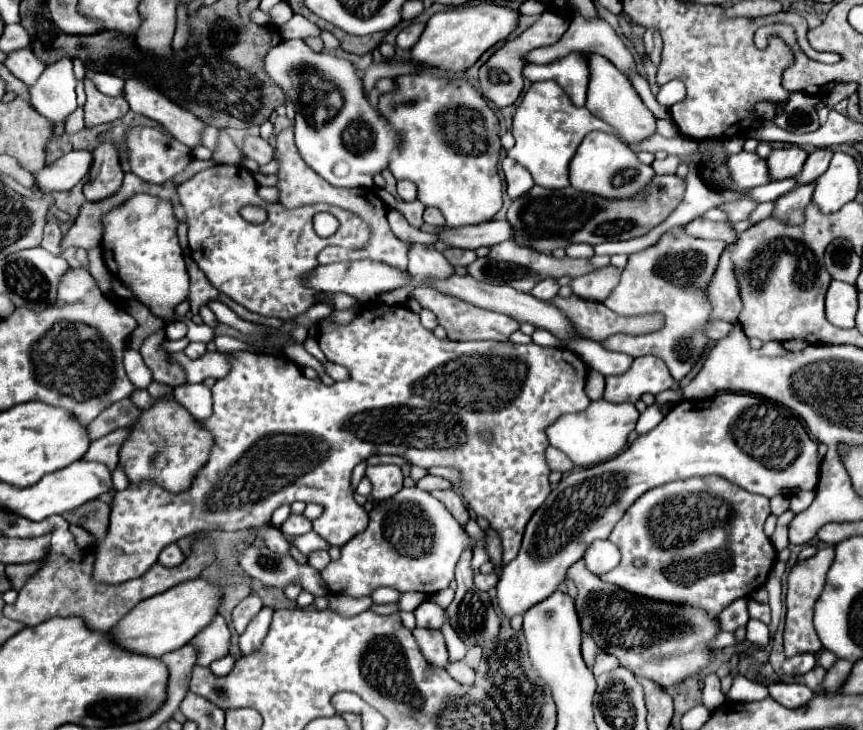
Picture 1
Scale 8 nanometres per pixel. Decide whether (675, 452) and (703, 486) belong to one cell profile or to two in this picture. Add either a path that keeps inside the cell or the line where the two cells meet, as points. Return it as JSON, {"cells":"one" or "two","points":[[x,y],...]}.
{"cells":"two","points":[[654,489],[674,481],[708,475],[725,477],[728,481],[739,485],[743,489]]}

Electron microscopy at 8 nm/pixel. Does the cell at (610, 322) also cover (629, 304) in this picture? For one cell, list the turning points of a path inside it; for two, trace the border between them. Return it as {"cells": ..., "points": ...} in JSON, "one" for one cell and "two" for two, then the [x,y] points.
{"cells":"two","points":[[665,322],[665,317],[661,313],[638,316],[618,315],[611,309],[608,309],[602,302]]}

